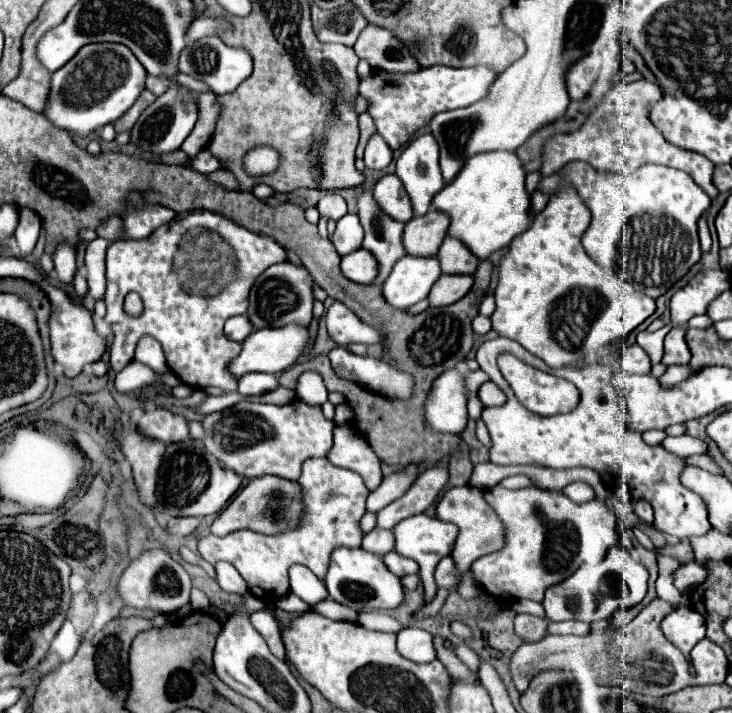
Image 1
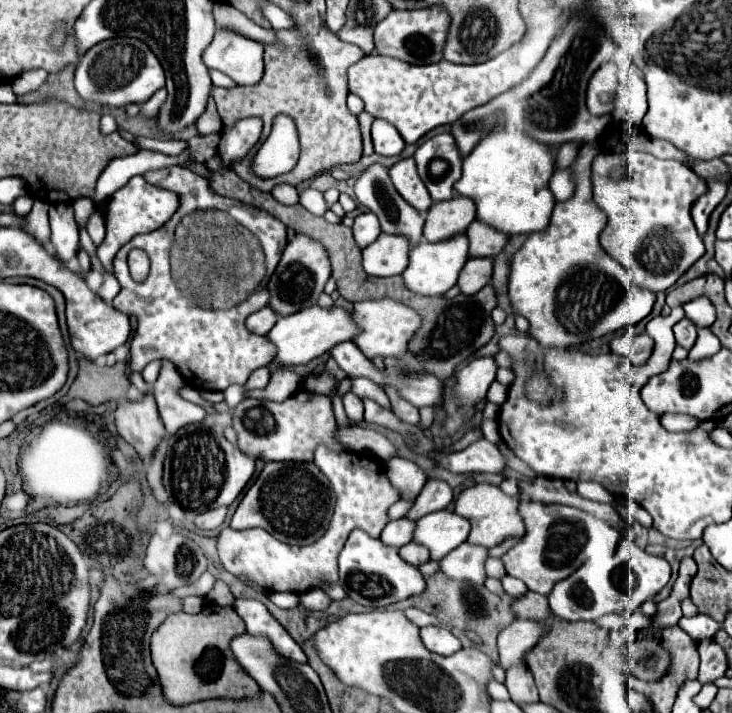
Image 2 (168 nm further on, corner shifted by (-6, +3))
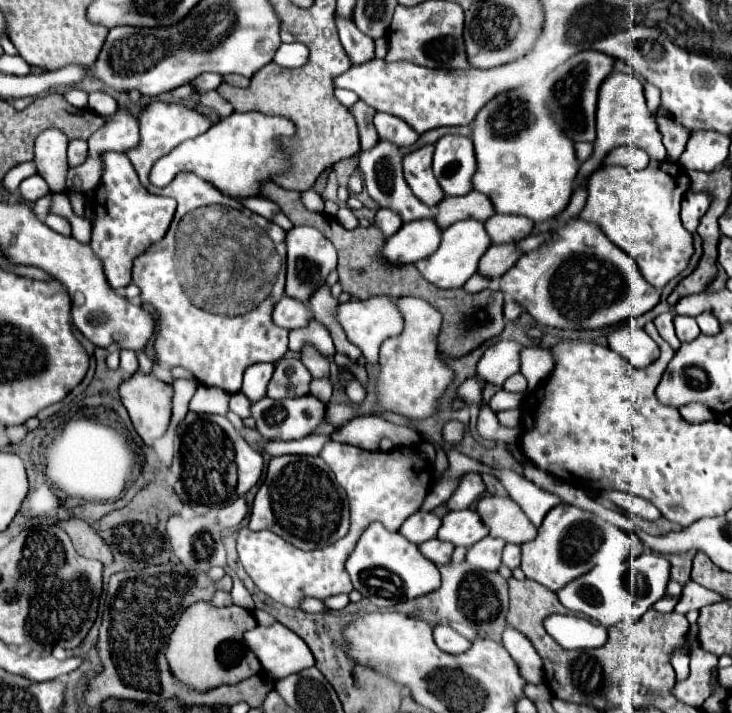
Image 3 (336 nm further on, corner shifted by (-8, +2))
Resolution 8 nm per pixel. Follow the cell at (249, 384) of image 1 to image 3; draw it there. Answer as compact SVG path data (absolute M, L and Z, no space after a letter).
M253 364L245 370L245 378L243 378L243 394L251 400L257 402L265 396L267 392L267 384L273 376L275 366L273 364Z

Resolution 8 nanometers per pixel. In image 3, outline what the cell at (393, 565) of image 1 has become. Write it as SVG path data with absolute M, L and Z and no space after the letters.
M437 538L423 542L419 548L421 548L421 552L423 552L429 560L433 560L437 566L449 564L449 562L451 562L451 554L453 554L453 550L455 550L455 546L453 546L451 542L441 542L441 540L437 540Z

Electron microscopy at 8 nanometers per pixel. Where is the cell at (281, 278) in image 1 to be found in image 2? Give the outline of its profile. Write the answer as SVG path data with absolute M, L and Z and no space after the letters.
M297 235L293 241L287 243L279 265L267 283L269 307L275 309L277 315L285 317L285 315L293 315L301 309L307 309L311 305L317 305L317 299L323 293L323 287L325 287L329 275L331 275L331 265L329 265L323 245L313 241L307 235Z

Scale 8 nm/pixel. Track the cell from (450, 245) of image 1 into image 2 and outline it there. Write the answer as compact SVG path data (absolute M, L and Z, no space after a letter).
M473 221L467 229L467 239L469 239L469 259L471 257L487 257L495 259L503 245L507 243L507 235L497 233L489 225L481 221Z

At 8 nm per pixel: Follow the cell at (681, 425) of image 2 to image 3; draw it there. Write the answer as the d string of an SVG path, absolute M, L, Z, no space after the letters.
M691 402L691 404L685 404L679 408L679 412L685 416L685 420L689 422L705 422L705 420L713 420L715 418L715 412L707 406L707 404L701 404L701 402Z

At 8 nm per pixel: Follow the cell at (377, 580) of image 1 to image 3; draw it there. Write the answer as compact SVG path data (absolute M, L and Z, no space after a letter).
M373 522L363 532L355 550L347 558L347 572L355 590L379 608L393 608L399 602L425 596L441 586L439 568L421 554L419 546L399 532L389 532L381 522Z

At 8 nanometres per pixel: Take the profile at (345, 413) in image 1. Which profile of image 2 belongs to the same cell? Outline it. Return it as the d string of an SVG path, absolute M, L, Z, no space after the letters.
M347 393L343 397L343 407L345 407L345 413L347 417L353 421L353 423L361 423L363 421L363 401L353 395L353 393Z

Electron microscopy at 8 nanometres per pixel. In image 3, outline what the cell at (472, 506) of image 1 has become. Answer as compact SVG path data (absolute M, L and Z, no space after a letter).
M481 498L477 502L477 512L489 526L489 536L503 538L513 544L525 544L537 536L537 528L511 498Z

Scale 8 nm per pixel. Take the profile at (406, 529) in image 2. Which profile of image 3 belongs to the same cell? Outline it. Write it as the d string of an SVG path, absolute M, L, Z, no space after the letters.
M415 512L413 516L409 516L403 526L401 526L401 534L415 544L421 544L431 538L437 536L437 530L441 528L441 518L433 512Z

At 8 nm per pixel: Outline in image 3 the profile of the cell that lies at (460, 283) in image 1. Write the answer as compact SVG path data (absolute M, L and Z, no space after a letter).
M493 244L481 258L479 272L483 276L489 276L491 280L497 280L519 260L521 254L523 252L517 248L517 244L503 244L503 246Z

